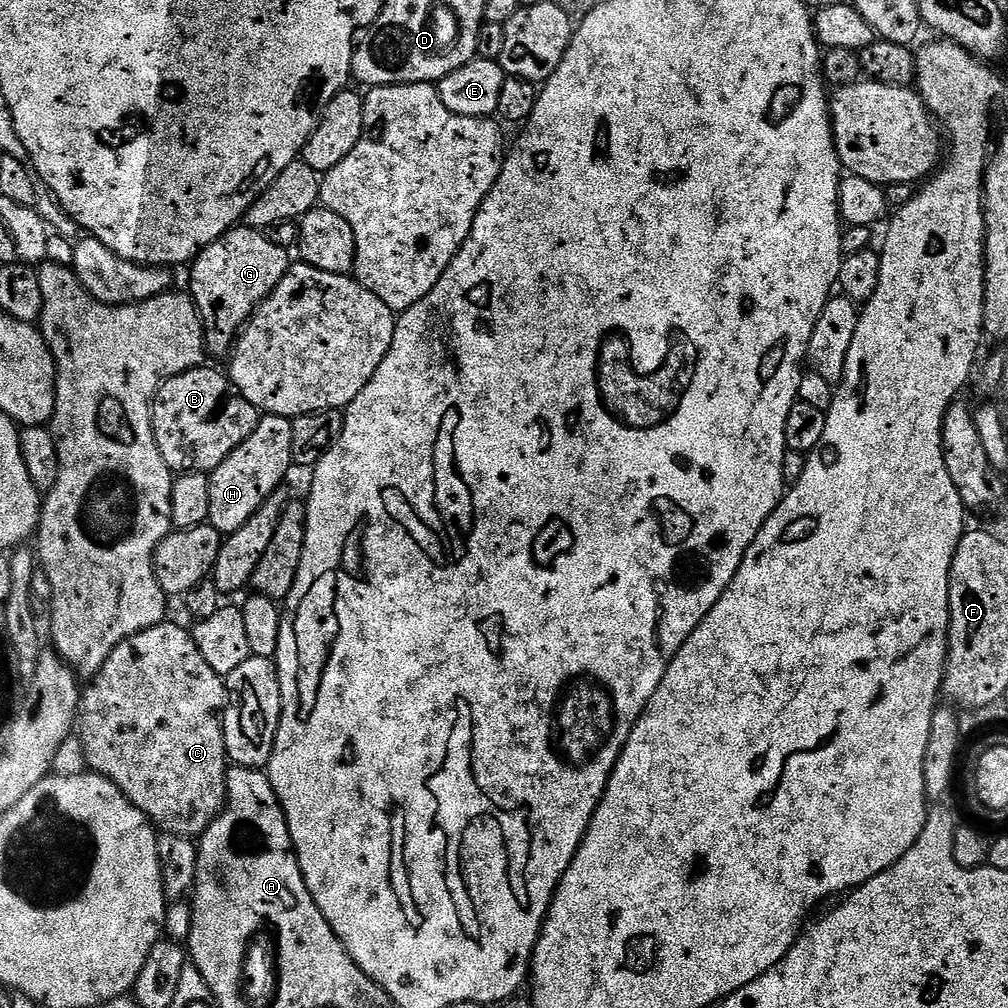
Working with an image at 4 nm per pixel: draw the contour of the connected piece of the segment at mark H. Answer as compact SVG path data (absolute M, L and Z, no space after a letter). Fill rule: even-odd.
M261 415L258 426L250 438L242 442L218 467L208 476L208 485L210 486L210 514L207 523L211 524L221 534L237 532L260 507L274 494L274 490L285 483L284 475L288 468L293 467L292 462L292 420L286 416Z

